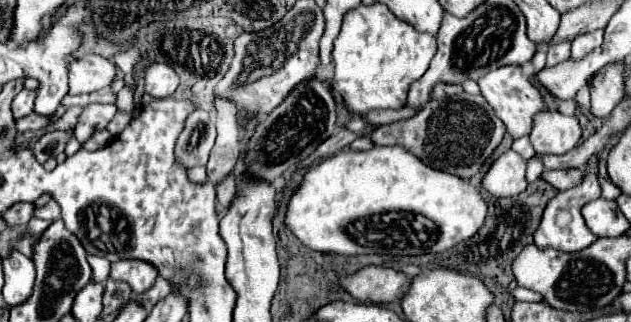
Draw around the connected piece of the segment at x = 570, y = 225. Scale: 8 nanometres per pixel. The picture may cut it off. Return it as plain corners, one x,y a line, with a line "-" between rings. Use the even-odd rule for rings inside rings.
596,167
592,171
588,171
588,175
584,177
584,181
578,185
578,187
572,187
568,191
560,191
550,203
548,207
544,209
544,217
534,233
534,243
538,247
554,247
558,251
566,251
566,253
572,253
572,251
580,251
580,249
586,249
588,245
592,245
598,237
586,227
584,223
584,217
582,217
582,207
588,203
588,201
594,201
600,197
600,185
598,185
598,179
596,179

